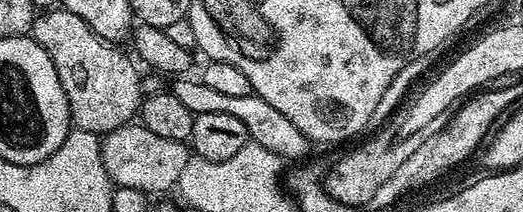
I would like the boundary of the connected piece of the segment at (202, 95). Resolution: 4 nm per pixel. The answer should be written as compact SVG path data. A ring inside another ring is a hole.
M177 78L172 81L171 90L187 110L191 110L194 116L199 114L231 114L234 118L239 118L243 126L247 126L251 140L259 146L265 146L274 154L281 156L289 162L301 162L311 148L311 141L291 122L291 118L286 118L284 114L279 114L271 102L267 102L256 94L228 95L218 92L213 87L202 84L200 79Z

